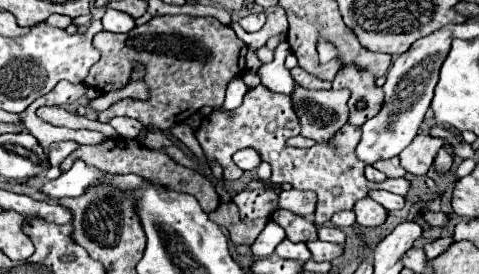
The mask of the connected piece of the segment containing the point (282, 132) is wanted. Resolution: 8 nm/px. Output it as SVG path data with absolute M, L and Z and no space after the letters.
M258 84L248 90L244 102L234 110L214 108L210 116L202 120L196 130L196 138L208 160L214 160L222 166L224 180L236 180L240 177L240 168L234 164L232 156L236 150L252 146L258 150L260 158L272 166L272 184L292 184L298 190L312 190L318 196L318 206L314 214L314 224L326 224L332 214L340 210L352 210L354 202L368 196L370 190L388 190L400 196L406 196L410 190L408 180L386 180L382 184L368 182L364 178L364 166L356 160L354 148L360 138L360 130L344 124L330 140L314 144L312 148L290 148L286 140L300 134L300 120L294 112L292 98L286 94L270 92L266 86Z

